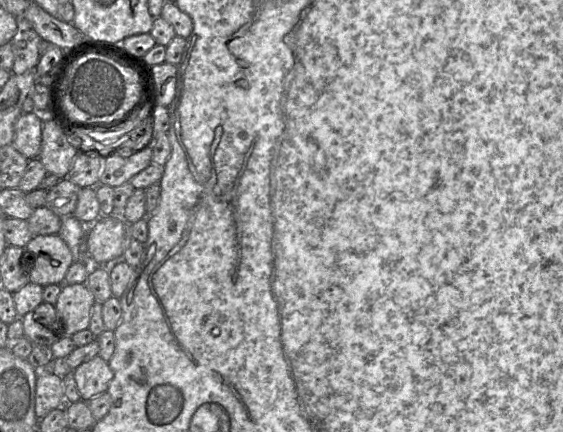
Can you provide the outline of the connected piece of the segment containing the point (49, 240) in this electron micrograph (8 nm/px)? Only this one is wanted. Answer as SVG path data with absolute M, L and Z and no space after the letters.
M59 234L34 235L25 246L24 259L29 280L42 287L64 284L66 272L73 263L72 252Z

